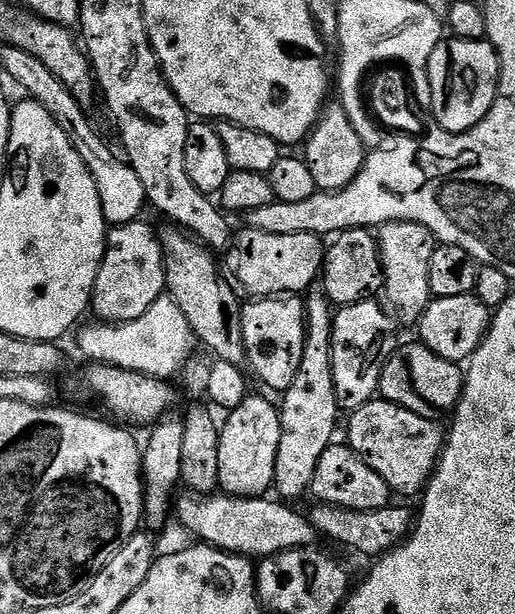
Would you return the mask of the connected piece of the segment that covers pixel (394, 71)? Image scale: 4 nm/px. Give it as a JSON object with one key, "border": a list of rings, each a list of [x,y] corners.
{"border":[[[385,54],[385,58],[373,58],[361,79],[357,82],[357,95],[361,97],[361,111],[372,114],[386,131],[398,130],[401,136],[417,136],[422,133],[421,121],[430,117],[433,105],[426,91],[417,83],[413,66],[397,54]]]}

